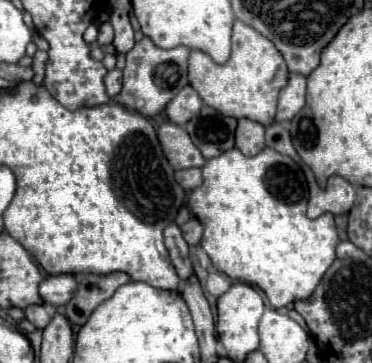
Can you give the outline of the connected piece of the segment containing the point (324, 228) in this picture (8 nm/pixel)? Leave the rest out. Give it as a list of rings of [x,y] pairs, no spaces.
[[[231,148],[219,158],[207,160],[203,166],[203,184],[191,192],[187,204],[191,214],[203,224],[201,248],[209,254],[213,266],[233,280],[257,284],[267,294],[273,308],[283,308],[313,294],[315,286],[333,264],[339,244],[331,214],[321,214],[315,220],[307,218],[307,196],[303,170],[293,158],[271,148],[261,150],[257,156],[245,156],[239,148]]]

